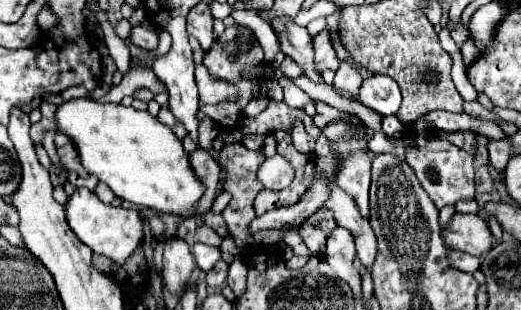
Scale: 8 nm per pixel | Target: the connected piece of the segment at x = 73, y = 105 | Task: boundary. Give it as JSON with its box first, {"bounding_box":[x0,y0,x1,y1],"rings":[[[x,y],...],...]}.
{"bounding_box":[56,97,206,219],"rings":[[[82,97],[60,105],[56,123],[60,133],[72,137],[88,173],[104,181],[116,197],[136,207],[150,207],[182,219],[196,215],[196,203],[204,195],[206,185],[196,177],[182,141],[148,111],[114,103],[102,105]]]}

